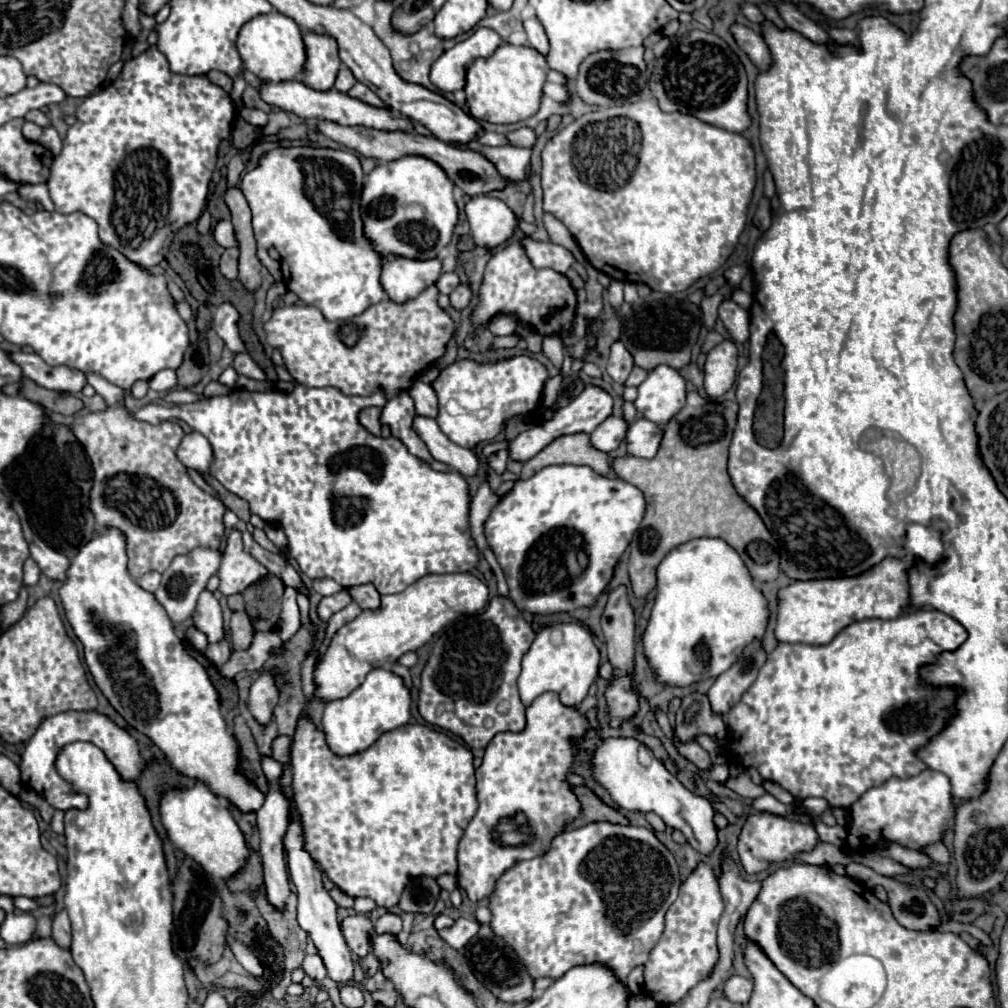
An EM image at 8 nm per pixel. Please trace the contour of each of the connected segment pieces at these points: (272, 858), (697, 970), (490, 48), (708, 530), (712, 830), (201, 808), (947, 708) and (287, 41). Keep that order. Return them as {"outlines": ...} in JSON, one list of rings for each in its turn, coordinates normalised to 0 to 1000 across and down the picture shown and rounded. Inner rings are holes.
{"outlines":[[[[259,750],[259,762],[267,778],[267,786],[263,788],[261,800],[255,804],[255,821],[257,821],[257,847],[261,853],[261,867],[263,867],[263,879],[265,879],[265,891],[271,899],[281,901],[283,893],[287,889],[287,869],[285,869],[285,859],[283,859],[283,825],[287,819],[287,792],[281,788],[279,780],[279,770],[281,770],[281,758],[273,754],[271,750]]],[[[693,857],[691,863],[676,877],[672,893],[660,907],[660,923],[656,933],[644,944],[644,952],[638,956],[640,984],[652,994],[652,998],[672,996],[688,978],[701,972],[713,954],[711,940],[711,917],[717,905],[717,891],[711,871],[701,857]]],[[[473,28],[463,40],[439,52],[428,65],[428,81],[438,91],[451,91],[461,85],[463,67],[479,56],[487,56],[499,44],[497,36],[487,28]]],[[[684,389],[682,401],[660,423],[662,429],[658,431],[658,437],[650,454],[638,456],[630,452],[620,452],[620,454],[608,456],[610,470],[616,476],[632,482],[640,490],[640,496],[642,496],[642,508],[636,518],[636,526],[626,538],[628,544],[624,544],[626,546],[624,573],[626,573],[626,585],[630,593],[640,593],[650,583],[650,575],[652,575],[650,565],[654,558],[668,544],[688,534],[697,534],[697,532],[715,534],[725,544],[729,544],[749,577],[767,577],[773,571],[773,550],[769,546],[767,532],[761,528],[757,516],[753,516],[753,510],[735,492],[731,492],[721,470],[721,444],[729,427],[731,407],[733,407],[731,399],[723,399],[723,397],[705,399],[705,397],[695,395],[691,389]]],[[[596,732],[586,752],[590,774],[604,786],[614,802],[630,806],[650,806],[662,819],[676,823],[682,835],[703,849],[711,841],[711,821],[707,817],[707,800],[697,790],[684,786],[650,750],[630,732]]],[[[195,776],[191,782],[168,782],[160,790],[158,796],[160,815],[166,823],[168,833],[188,851],[191,851],[199,861],[209,867],[211,871],[225,873],[237,861],[241,861],[247,841],[243,831],[231,813],[225,800],[219,796],[215,788],[211,788],[201,776]]],[[[912,605],[912,607],[902,607],[896,609],[888,615],[854,615],[854,617],[846,617],[844,621],[840,621],[836,627],[832,627],[822,639],[818,641],[805,641],[805,639],[773,639],[763,651],[761,657],[755,661],[747,681],[735,690],[733,698],[729,698],[723,706],[717,708],[719,720],[725,726],[725,736],[723,740],[723,752],[735,760],[735,762],[751,762],[753,768],[757,770],[757,774],[765,774],[771,776],[775,782],[783,784],[791,794],[799,794],[803,790],[813,790],[818,792],[822,798],[826,800],[836,800],[842,802],[848,794],[852,794],[862,782],[874,780],[876,776],[880,776],[882,772],[890,770],[890,772],[904,772],[910,770],[914,764],[918,764],[918,758],[908,750],[908,742],[916,740],[928,726],[932,726],[932,722],[936,722],[936,718],[939,716],[939,710],[943,710],[943,698],[947,696],[949,685],[943,683],[920,683],[916,679],[912,679],[912,663],[916,659],[924,659],[928,655],[928,651],[936,645],[947,645],[951,643],[951,639],[955,639],[955,635],[959,635],[959,625],[949,617],[943,615],[943,611],[936,609],[936,607],[924,607],[924,605]]],[[[275,10],[247,20],[237,32],[235,50],[243,69],[251,71],[255,77],[263,81],[289,79],[293,73],[301,69],[301,63],[303,63],[303,44],[301,44],[297,26],[287,16],[281,16]]]]}

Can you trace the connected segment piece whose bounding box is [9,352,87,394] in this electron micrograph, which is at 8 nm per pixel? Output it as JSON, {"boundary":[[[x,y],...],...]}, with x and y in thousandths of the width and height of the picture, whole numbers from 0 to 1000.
{"boundary":[[[11,349],[9,355],[21,363],[23,373],[31,375],[43,385],[76,391],[86,381],[86,375],[82,369],[74,365],[66,365],[66,363],[51,365],[39,353],[35,353],[35,349]]]}

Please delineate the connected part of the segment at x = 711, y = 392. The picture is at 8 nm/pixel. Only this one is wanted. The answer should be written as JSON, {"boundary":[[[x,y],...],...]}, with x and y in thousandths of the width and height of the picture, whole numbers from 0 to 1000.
{"boundary":[[[725,337],[711,341],[699,359],[699,389],[703,395],[717,393],[731,375],[731,345]]]}

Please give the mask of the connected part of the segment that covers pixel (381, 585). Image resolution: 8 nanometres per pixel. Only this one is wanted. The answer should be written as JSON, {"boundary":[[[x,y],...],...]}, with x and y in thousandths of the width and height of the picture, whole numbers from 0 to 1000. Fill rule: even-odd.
{"boundary":[[[293,383],[289,389],[277,389],[277,387],[247,389],[247,387],[241,387],[241,385],[233,385],[225,393],[211,393],[207,397],[197,397],[197,399],[191,399],[191,401],[178,401],[178,403],[170,403],[170,405],[164,405],[164,403],[158,403],[158,401],[146,401],[138,409],[134,409],[132,413],[136,417],[148,419],[148,421],[160,421],[160,419],[170,417],[170,415],[182,417],[191,427],[199,429],[211,444],[209,472],[215,474],[227,488],[245,496],[249,510],[255,510],[263,518],[277,520],[281,524],[281,528],[285,532],[285,548],[295,558],[295,562],[299,563],[299,569],[303,573],[307,573],[307,575],[330,573],[340,583],[350,583],[350,581],[356,581],[356,579],[370,577],[376,589],[394,589],[394,587],[400,587],[406,579],[410,579],[412,575],[416,575],[424,569],[465,567],[473,562],[477,548],[473,546],[473,542],[467,534],[467,526],[465,526],[465,484],[461,480],[461,474],[453,468],[441,468],[441,470],[432,468],[430,464],[426,464],[426,460],[422,460],[414,452],[408,452],[402,446],[402,440],[396,435],[392,435],[392,433],[386,433],[386,435],[370,433],[368,429],[364,429],[356,421],[356,417],[354,417],[356,407],[360,407],[362,403],[384,401],[384,399],[386,397],[384,397],[380,387],[374,387],[368,393],[344,393],[336,385],[328,385],[328,383],[326,385],[305,385],[305,387],[303,387],[303,383]]]}

